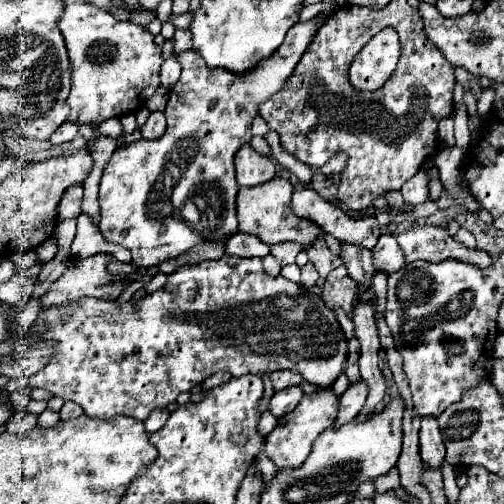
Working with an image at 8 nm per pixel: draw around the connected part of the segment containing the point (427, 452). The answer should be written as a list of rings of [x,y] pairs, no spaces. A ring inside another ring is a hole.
[[[422,416],[422,428],[420,428],[422,462],[426,462],[432,468],[440,468],[444,454],[446,454],[446,448],[444,448],[436,418],[434,416]]]

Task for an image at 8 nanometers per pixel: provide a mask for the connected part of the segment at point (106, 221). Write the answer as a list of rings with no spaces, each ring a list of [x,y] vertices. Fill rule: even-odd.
[[[316,20],[294,24],[286,34],[284,44],[264,64],[260,64],[260,68],[252,68],[248,76],[232,76],[232,72],[224,72],[224,68],[210,70],[206,68],[204,60],[200,60],[200,56],[196,56],[196,52],[192,50],[176,54],[176,60],[182,66],[182,76],[174,84],[168,96],[168,104],[164,110],[166,120],[168,120],[166,132],[156,140],[142,138],[142,140],[118,146],[108,166],[104,168],[104,174],[100,180],[100,232],[102,236],[108,242],[128,248],[132,254],[132,262],[136,266],[150,268],[150,266],[160,264],[166,258],[174,258],[190,250],[192,246],[204,240],[226,240],[228,236],[236,234],[238,222],[236,222],[234,200],[236,200],[238,184],[234,176],[234,154],[240,146],[244,146],[252,138],[250,126],[252,126],[254,116],[258,114],[258,106],[264,100],[272,98],[284,86],[284,82],[294,72],[298,60],[302,58],[304,50],[312,42],[318,28],[320,24]],[[198,196],[206,196],[206,204],[208,204],[206,212],[198,208],[198,214],[192,218],[180,216],[182,208],[194,202]]]

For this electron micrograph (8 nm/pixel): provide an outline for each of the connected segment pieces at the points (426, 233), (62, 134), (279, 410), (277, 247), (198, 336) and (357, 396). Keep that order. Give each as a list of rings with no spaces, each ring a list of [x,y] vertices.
[[[414,226],[398,236],[398,244],[406,254],[406,262],[428,260],[442,262],[448,258],[464,260],[476,266],[490,266],[492,258],[484,250],[470,250],[462,242],[454,240],[444,226]]]
[[[64,122],[50,138],[52,144],[64,144],[64,142],[70,142],[74,136],[78,134],[78,126],[72,124],[72,122]]]
[[[292,386],[292,388],[278,390],[278,392],[274,392],[268,410],[270,410],[276,418],[280,418],[280,416],[292,412],[292,410],[296,408],[296,404],[302,400],[302,396],[304,396],[304,394],[302,394],[302,388],[300,388],[300,386]]]
[[[284,242],[284,244],[274,244],[272,246],[272,256],[280,262],[280,266],[292,264],[296,260],[296,254],[302,250],[302,244],[296,242]]]
[[[224,254],[220,260],[180,266],[168,274],[164,288],[146,294],[142,300],[80,300],[80,304],[40,310],[36,324],[30,328],[32,334],[44,342],[54,342],[54,348],[48,366],[30,376],[30,388],[44,388],[52,396],[76,402],[90,418],[124,414],[146,420],[152,410],[166,408],[170,402],[176,402],[178,394],[190,392],[220,370],[230,372],[234,378],[292,370],[306,382],[326,388],[344,372],[348,354],[346,338],[338,330],[334,310],[320,296],[314,300],[302,284],[270,276],[262,266],[262,258],[238,258],[230,254]]]
[[[360,380],[356,384],[352,384],[342,396],[340,396],[340,412],[338,418],[334,420],[334,428],[340,428],[346,422],[352,422],[356,418],[356,414],[362,410],[364,402],[366,402],[366,384]]]

